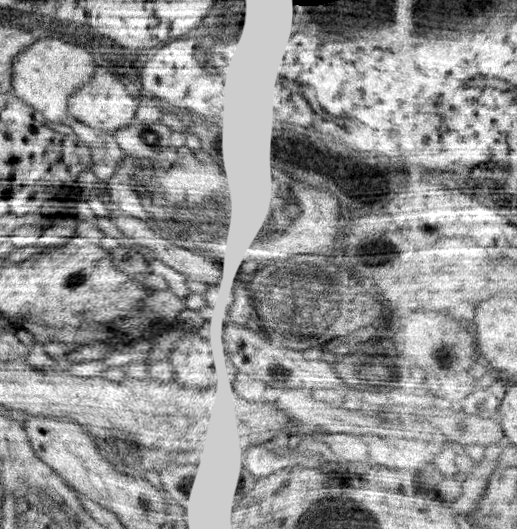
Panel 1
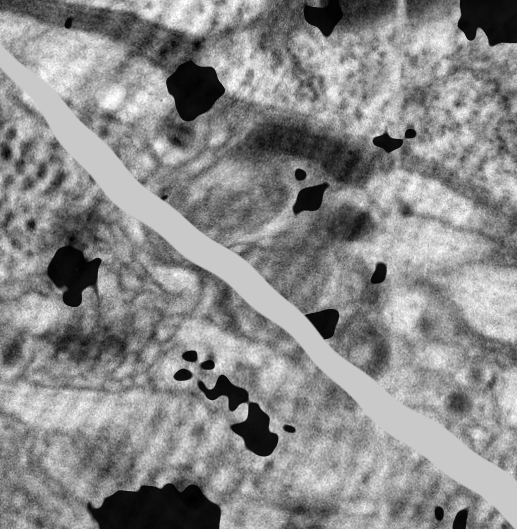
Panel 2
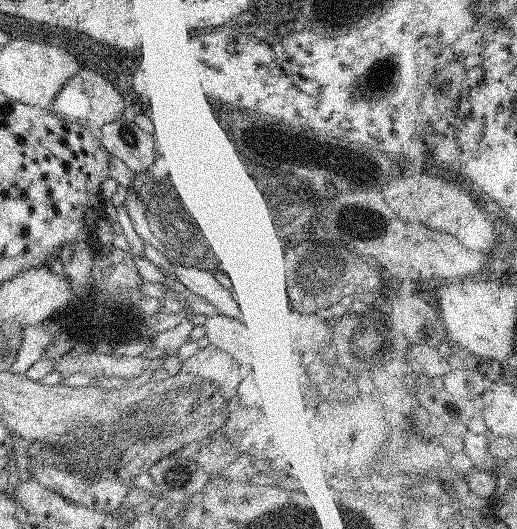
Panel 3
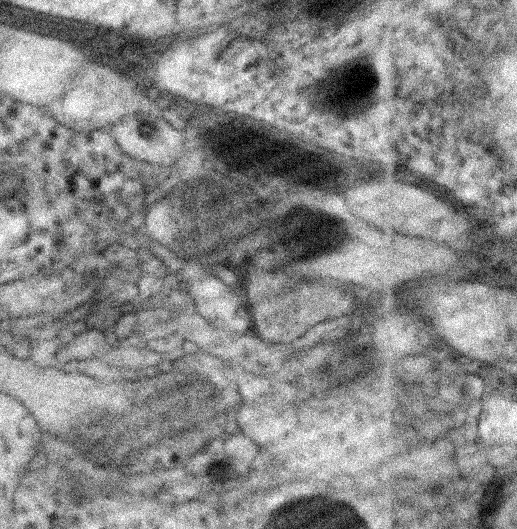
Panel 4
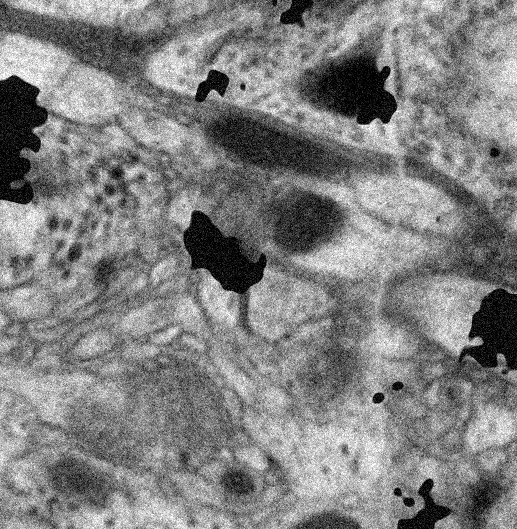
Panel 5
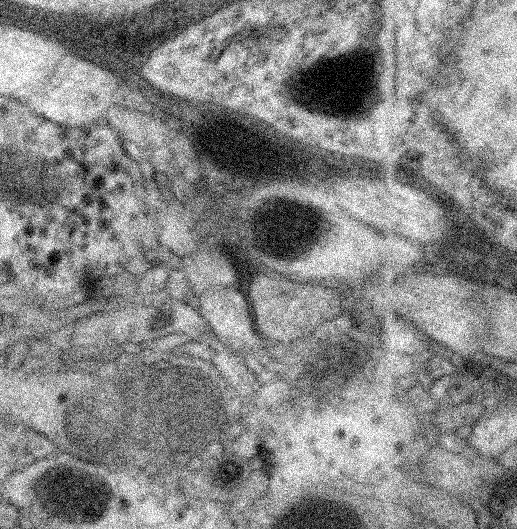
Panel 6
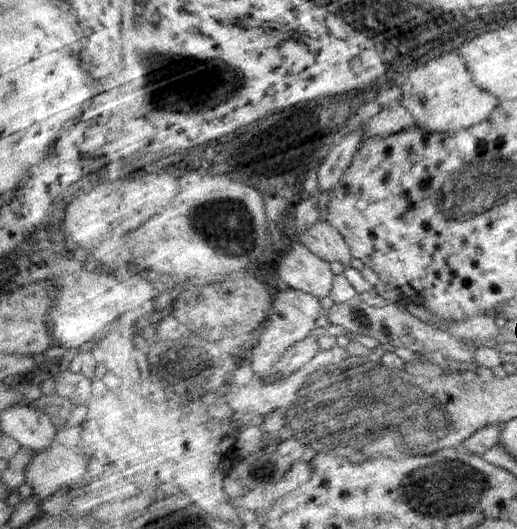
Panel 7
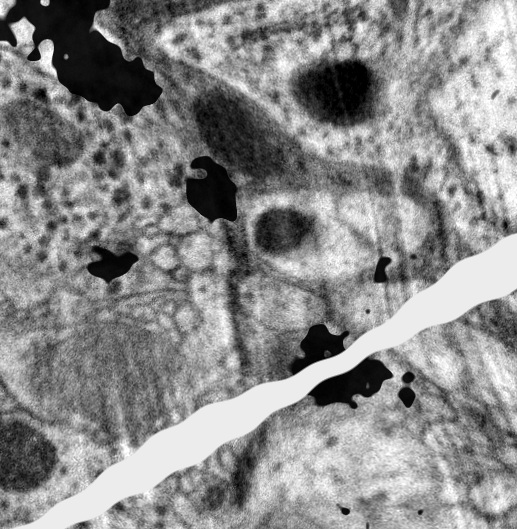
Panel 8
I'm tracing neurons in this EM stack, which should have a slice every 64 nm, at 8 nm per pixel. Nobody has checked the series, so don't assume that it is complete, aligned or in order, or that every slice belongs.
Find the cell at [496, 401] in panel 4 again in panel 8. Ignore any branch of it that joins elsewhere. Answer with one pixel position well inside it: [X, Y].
[495, 497]

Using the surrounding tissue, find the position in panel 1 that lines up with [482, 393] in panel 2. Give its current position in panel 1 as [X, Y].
[486, 417]

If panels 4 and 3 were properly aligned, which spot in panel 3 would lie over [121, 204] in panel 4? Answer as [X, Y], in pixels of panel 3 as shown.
[109, 202]

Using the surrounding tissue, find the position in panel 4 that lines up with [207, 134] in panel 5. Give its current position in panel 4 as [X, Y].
[197, 141]

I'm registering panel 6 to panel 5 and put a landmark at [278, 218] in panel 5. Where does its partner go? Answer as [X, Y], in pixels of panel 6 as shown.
[267, 229]

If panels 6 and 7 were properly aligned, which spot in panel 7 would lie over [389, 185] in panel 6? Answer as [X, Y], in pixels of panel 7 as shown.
[114, 183]

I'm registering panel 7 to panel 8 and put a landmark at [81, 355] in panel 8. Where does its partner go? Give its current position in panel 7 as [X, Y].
[401, 397]

